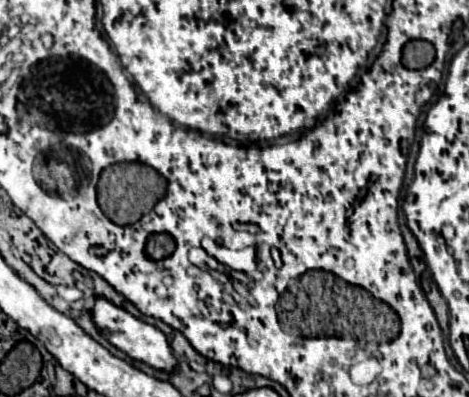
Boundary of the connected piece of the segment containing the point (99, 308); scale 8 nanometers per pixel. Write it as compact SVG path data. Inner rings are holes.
M97 299L95 301L95 307L91 309L93 311L93 321L97 323L97 327L101 329L101 333L121 351L125 351L131 359L135 361L143 361L147 365L151 365L153 369L159 369L159 371L165 371L165 373L173 373L177 369L177 357L173 355L173 349L167 341L167 337L153 325L149 323L143 323L139 319L135 319L131 313L127 313L125 309L121 307L115 307L113 303L105 301L105 299Z

